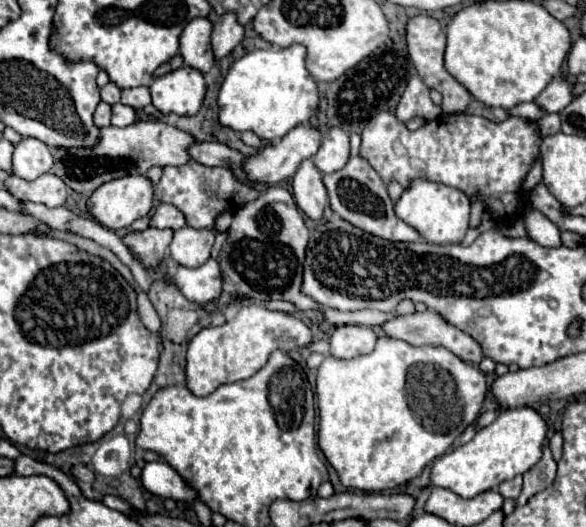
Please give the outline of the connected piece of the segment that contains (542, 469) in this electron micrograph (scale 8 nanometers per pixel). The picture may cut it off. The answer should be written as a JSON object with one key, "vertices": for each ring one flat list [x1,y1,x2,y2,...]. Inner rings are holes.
{"vertices":[[545,445,541,461,523,475,521,497,525,497,525,495,533,496,543,491,543,489,547,489,555,479,555,471,557,471,557,463,553,461,549,447]]}

